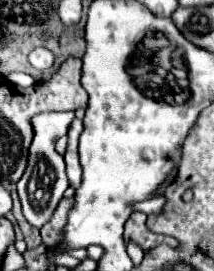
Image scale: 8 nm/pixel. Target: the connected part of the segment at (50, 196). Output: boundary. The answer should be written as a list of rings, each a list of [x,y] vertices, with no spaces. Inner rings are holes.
[[[73,111],[68,112],[46,112],[33,115],[31,117],[31,125],[33,125],[33,143],[29,147],[29,159],[27,159],[27,169],[23,173],[23,177],[17,181],[17,193],[23,205],[23,215],[25,219],[41,229],[53,215],[57,203],[61,201],[65,189],[69,187],[69,179],[65,173],[65,161],[63,155],[57,153],[55,143],[59,137],[67,135],[67,129],[71,125],[75,114]]]

